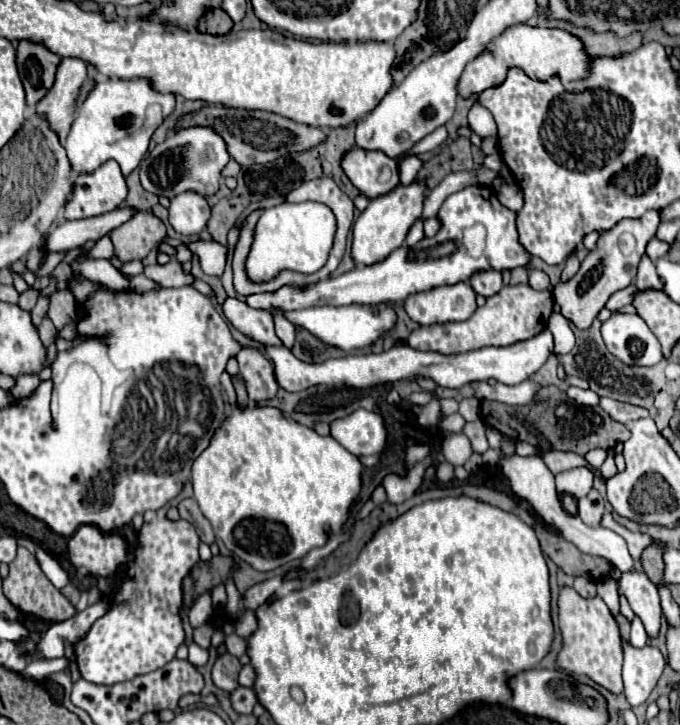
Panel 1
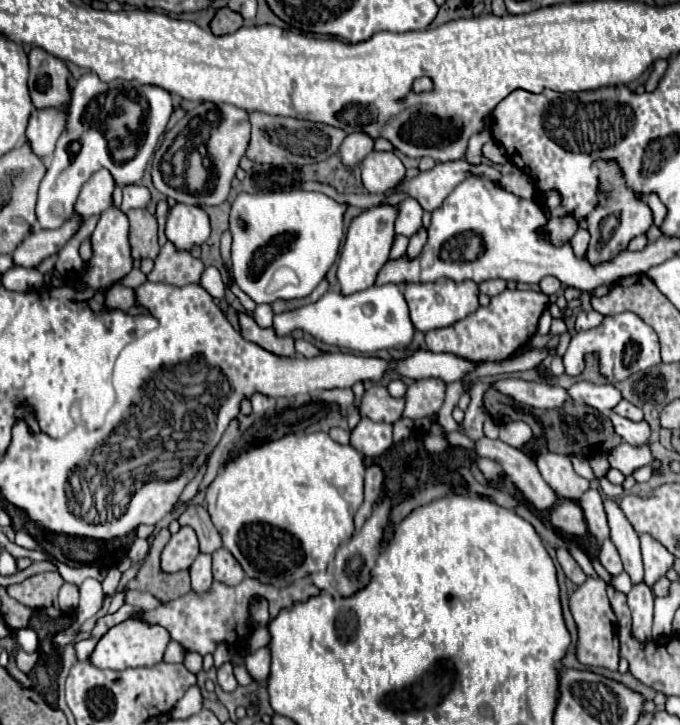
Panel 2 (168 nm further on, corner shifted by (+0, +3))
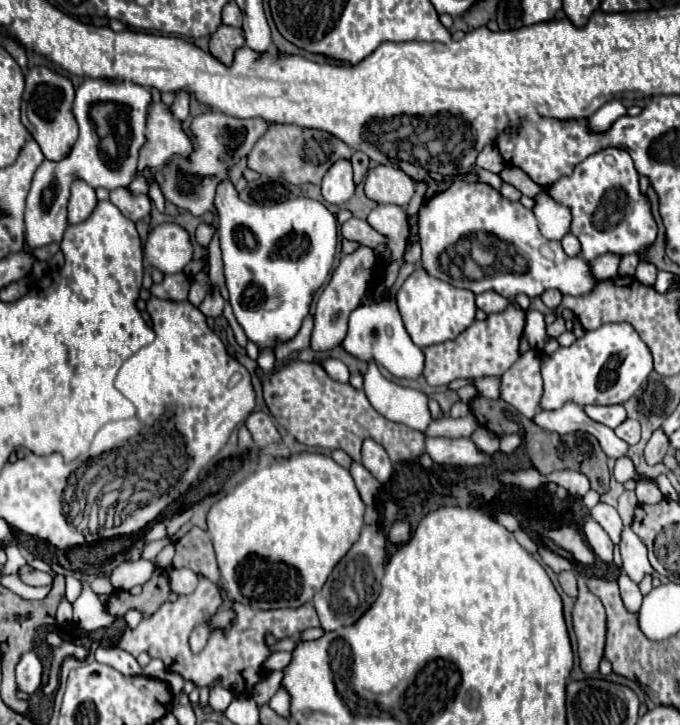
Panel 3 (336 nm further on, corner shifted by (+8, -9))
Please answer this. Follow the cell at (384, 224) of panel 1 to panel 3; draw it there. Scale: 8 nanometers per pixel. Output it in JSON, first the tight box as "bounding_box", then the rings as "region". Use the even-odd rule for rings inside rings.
{"bounding_box":[311,246,375,352],"region":[[[359,246],[353,254],[347,254],[341,258],[329,284],[325,286],[323,294],[319,296],[319,308],[315,308],[315,316],[313,316],[315,326],[313,326],[313,334],[311,334],[311,350],[327,352],[343,342],[343,338],[347,336],[349,314],[359,306],[359,300],[365,296],[369,282],[371,282],[373,266],[375,266],[375,252],[371,248],[365,248],[365,246]]]}

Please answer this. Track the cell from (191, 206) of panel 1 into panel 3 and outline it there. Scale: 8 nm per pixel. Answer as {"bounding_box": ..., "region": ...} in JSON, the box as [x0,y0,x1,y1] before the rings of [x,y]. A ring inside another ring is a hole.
{"bounding_box":[143,224,193,274],"region":[[[159,224],[157,228],[153,228],[143,250],[145,266],[157,268],[163,274],[181,272],[193,258],[191,238],[177,224]]]}

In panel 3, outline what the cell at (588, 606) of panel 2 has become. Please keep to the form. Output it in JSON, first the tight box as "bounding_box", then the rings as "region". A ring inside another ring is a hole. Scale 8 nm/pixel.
{"bounding_box":[573,576,605,672],"region":[[[579,576],[579,598],[573,608],[573,628],[577,634],[583,672],[597,672],[605,648],[605,608],[601,600],[587,590],[583,576]]]}

